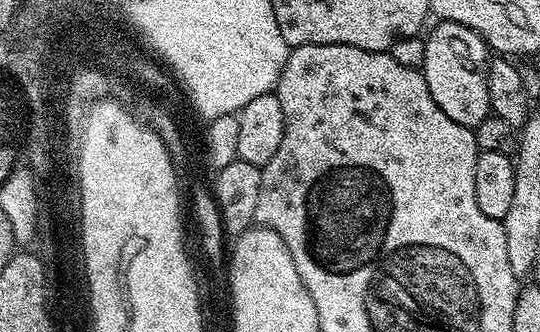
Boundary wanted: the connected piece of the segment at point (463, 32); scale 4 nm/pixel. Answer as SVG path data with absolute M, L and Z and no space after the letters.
M442 21L434 25L436 27L431 32L428 30L425 35L425 57L421 68L425 85L429 85L433 101L441 105L441 113L457 121L457 125L473 129L492 114L487 84L488 45L477 32L465 25Z

